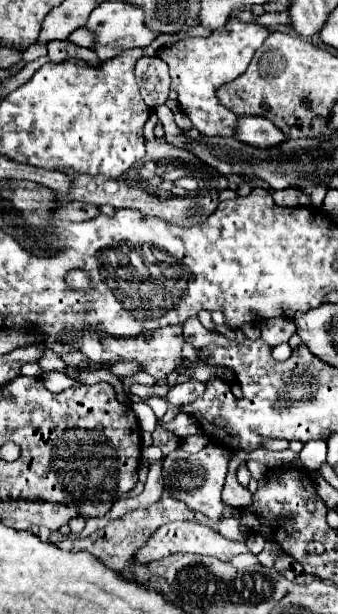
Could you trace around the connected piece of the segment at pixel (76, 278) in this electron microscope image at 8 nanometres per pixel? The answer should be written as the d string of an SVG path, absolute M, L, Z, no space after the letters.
M77 269L69 271L69 273L67 273L67 283L69 283L71 287L83 291L83 293L89 291L89 279L87 279L87 273L85 273L85 271L77 271Z

